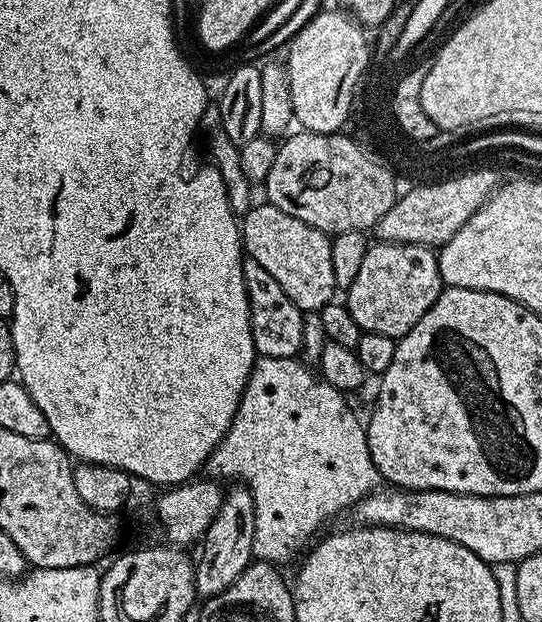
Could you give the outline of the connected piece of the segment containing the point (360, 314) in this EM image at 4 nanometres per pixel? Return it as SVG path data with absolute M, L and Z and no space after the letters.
M379 241L367 249L360 263L360 273L345 291L344 304L352 312L352 320L364 332L380 332L380 336L404 337L432 308L444 289L437 253L429 246Z

